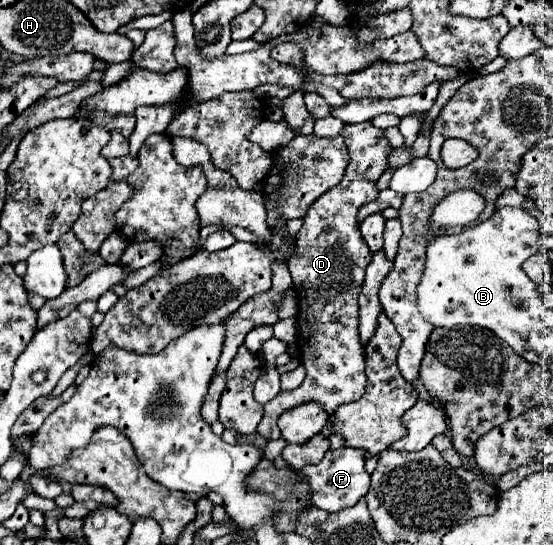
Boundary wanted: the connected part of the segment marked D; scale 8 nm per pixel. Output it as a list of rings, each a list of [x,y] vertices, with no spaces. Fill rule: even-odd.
[[[371,122],[347,124],[347,126],[343,126],[341,136],[345,138],[345,146],[349,150],[349,164],[345,168],[345,176],[335,188],[331,188],[323,196],[319,196],[313,202],[313,206],[307,210],[307,214],[303,218],[303,226],[295,236],[295,246],[297,246],[295,254],[289,262],[289,270],[291,270],[293,284],[295,284],[293,290],[299,300],[299,314],[297,314],[299,340],[297,340],[297,344],[299,344],[299,352],[301,352],[301,364],[305,364],[305,368],[307,368],[307,376],[299,388],[279,392],[273,400],[269,400],[265,404],[265,414],[257,426],[257,432],[267,440],[281,438],[277,418],[283,412],[287,412],[289,408],[295,408],[295,406],[307,404],[307,402],[321,402],[325,412],[329,416],[333,416],[333,412],[341,404],[355,402],[365,392],[367,380],[365,380],[365,356],[361,350],[363,346],[359,342],[359,332],[357,332],[357,324],[359,324],[357,296],[361,292],[365,268],[371,262],[371,252],[369,252],[369,246],[365,244],[365,240],[361,240],[361,232],[357,228],[357,210],[361,208],[361,204],[367,204],[377,198],[377,194],[379,194],[377,180],[389,168],[389,154],[393,148],[385,140],[383,130],[375,128]]]

